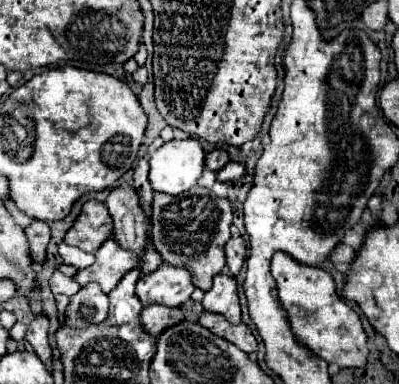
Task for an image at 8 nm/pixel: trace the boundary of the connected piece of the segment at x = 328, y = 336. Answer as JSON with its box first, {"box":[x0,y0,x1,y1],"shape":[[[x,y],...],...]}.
{"box":[271,252,367,368],"shape":[[[275,252],[271,260],[271,274],[277,282],[281,304],[289,314],[291,328],[301,344],[311,348],[325,362],[335,362],[341,368],[361,368],[367,364],[367,334],[357,312],[339,298],[329,272],[301,264],[285,252]]]}

